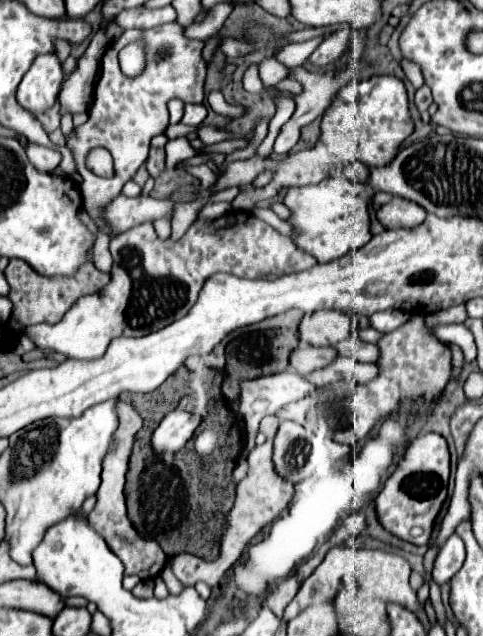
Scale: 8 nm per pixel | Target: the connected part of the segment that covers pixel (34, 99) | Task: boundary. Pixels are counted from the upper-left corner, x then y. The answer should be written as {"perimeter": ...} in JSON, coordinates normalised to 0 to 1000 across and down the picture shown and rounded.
{"perimeter":[[[116,82],[83,85],[75,88],[75,94],[66,97],[62,110],[50,116],[37,135],[37,148],[33,148],[37,160],[66,179],[95,176],[112,164],[128,126],[133,116],[124,107],[120,85]]]}

